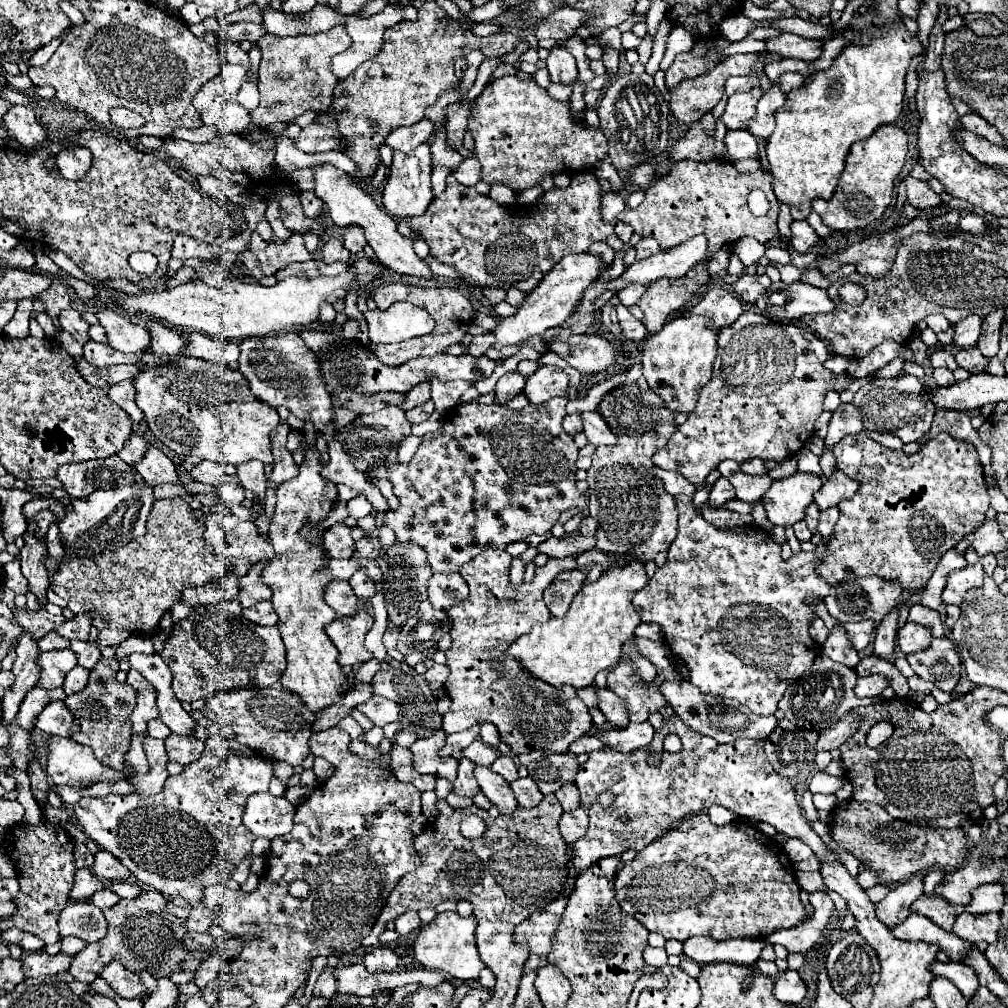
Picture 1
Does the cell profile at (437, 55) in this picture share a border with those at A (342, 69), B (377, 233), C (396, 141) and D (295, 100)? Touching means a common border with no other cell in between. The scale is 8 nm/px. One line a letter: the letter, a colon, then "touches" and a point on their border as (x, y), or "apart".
A: touches (382, 43)
B: touches (358, 183)
C: touches (402, 125)
D: touches (332, 94)

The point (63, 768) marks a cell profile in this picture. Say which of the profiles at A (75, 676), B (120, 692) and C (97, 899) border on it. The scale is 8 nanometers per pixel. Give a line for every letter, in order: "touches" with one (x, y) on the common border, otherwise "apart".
A: apart
B: touches (97, 757)
C: apart

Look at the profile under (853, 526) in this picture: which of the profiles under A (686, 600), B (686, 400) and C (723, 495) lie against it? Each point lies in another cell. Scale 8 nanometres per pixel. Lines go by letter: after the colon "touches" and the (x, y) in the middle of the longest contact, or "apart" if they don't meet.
A: touches (819, 563)
B: apart
C: apart

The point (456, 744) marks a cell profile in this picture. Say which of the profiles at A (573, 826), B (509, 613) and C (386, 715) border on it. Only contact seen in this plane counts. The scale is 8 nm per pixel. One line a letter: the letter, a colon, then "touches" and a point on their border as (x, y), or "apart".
A: apart
B: touches (465, 729)
C: apart

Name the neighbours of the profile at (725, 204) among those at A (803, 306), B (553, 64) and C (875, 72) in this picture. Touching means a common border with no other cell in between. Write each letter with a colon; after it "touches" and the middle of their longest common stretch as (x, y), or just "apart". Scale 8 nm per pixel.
A: apart
B: apart
C: touches (772, 187)

